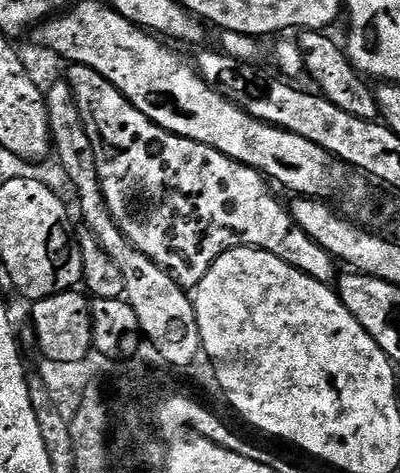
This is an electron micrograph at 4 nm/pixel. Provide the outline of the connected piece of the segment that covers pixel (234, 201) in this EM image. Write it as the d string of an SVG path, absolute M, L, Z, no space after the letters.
M73 64L67 70L66 79L74 90L78 110L90 134L98 162L102 194L114 222L135 248L142 250L142 254L146 254L146 258L150 258L160 268L166 268L185 290L196 289L202 278L206 278L212 263L222 254L238 247L261 248L264 252L272 252L282 258L282 262L323 284L331 285L337 279L338 262L322 246L318 246L318 242L314 242L306 230L296 225L289 205L283 204L272 193L273 185L264 173L239 164L234 158L202 142L162 130L162 126L150 122L142 110L135 108L117 88L106 82L102 74L81 64Z

